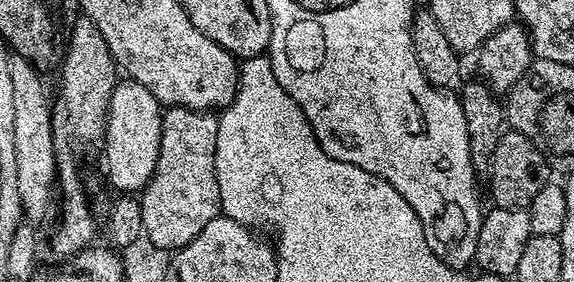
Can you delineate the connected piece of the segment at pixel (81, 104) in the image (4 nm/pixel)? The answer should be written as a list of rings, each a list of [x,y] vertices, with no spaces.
[[[77,16],[69,30],[69,43],[65,46],[65,63],[61,66],[61,95],[57,99],[54,97],[51,102],[54,156],[57,157],[56,185],[60,190],[59,208],[61,204],[61,223],[53,230],[53,254],[57,258],[62,258],[61,260],[68,260],[95,242],[93,233],[96,232],[97,226],[93,223],[93,210],[81,191],[81,161],[96,146],[98,149],[99,143],[104,139],[111,92],[117,87],[118,81],[119,67],[113,61],[111,48],[107,48],[107,40],[103,40],[103,32],[99,32],[99,28],[95,28],[95,24],[89,18]]]

